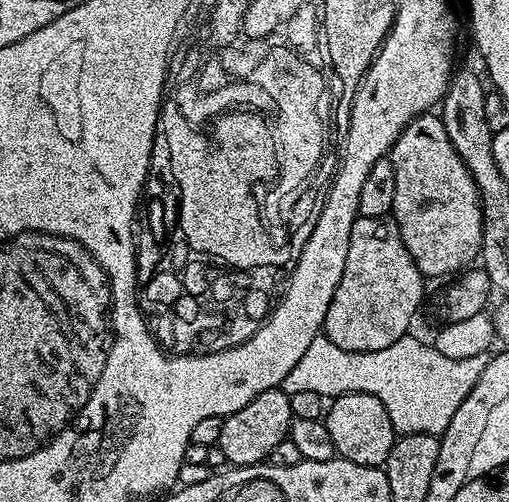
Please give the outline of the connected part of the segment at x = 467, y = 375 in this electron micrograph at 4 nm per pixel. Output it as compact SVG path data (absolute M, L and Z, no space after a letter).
M324 333L319 334L311 345L307 345L303 357L295 361L280 388L288 396L310 392L336 397L362 391L383 401L383 409L387 409L387 417L391 417L394 432L401 435L427 433L440 437L447 425L451 425L455 409L459 409L467 393L475 389L475 381L483 377L483 369L487 369L491 355L484 351L462 359L443 357L436 345L424 343L415 335L404 335L395 341L395 345L387 345L387 349L344 351Z

